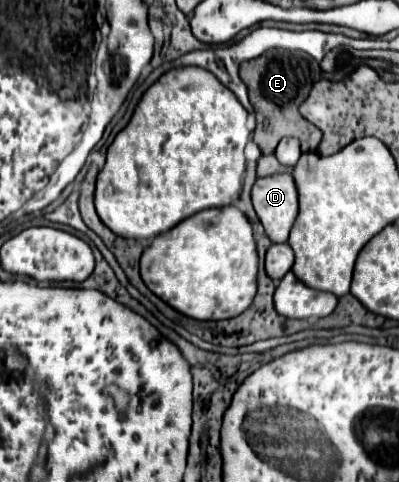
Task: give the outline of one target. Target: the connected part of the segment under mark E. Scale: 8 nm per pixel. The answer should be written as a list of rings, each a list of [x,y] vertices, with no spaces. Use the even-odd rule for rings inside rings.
[[[270,49],[264,55],[242,63],[240,65],[240,79],[248,87],[250,103],[256,111],[256,129],[254,129],[254,141],[260,147],[262,155],[274,153],[276,145],[280,143],[282,137],[296,137],[300,139],[302,153],[316,151],[320,143],[320,129],[308,123],[300,113],[298,107],[302,101],[306,101],[310,89],[312,89],[312,79],[310,79],[310,63],[308,55],[302,51],[284,51],[284,49]]]

